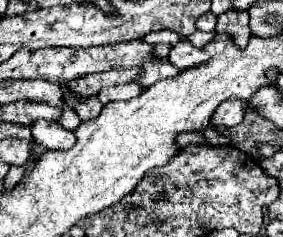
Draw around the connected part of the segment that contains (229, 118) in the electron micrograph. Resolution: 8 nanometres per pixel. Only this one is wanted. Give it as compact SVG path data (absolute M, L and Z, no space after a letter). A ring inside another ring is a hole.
M228 99L228 101L224 101L224 103L220 103L220 105L216 107L216 111L212 113L210 123L212 123L214 127L222 125L222 127L232 129L232 127L236 127L236 125L242 123L244 107L246 107L246 105L244 105L240 99Z

